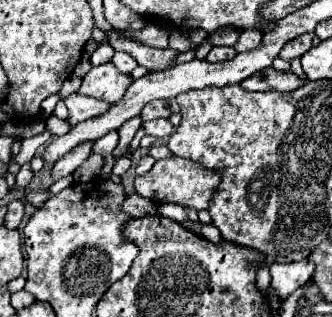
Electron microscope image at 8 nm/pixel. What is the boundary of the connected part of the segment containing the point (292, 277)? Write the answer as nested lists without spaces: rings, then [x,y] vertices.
[[[300,260],[292,264],[272,264],[270,274],[272,274],[272,288],[278,292],[280,298],[288,298],[296,288],[306,284],[312,274],[314,274],[312,262]]]

